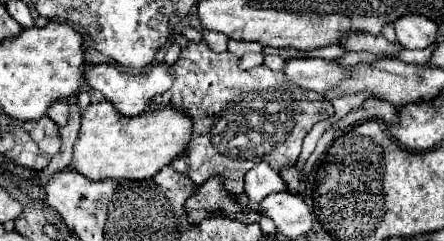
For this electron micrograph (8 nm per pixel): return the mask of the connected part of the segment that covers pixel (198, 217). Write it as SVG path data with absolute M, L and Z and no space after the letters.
M214 175L204 185L198 187L194 197L188 199L186 211L188 211L190 223L200 223L202 219L206 219L210 213L216 213L216 211L224 213L230 219L240 221L240 203L224 187L222 179L224 179L222 175Z

